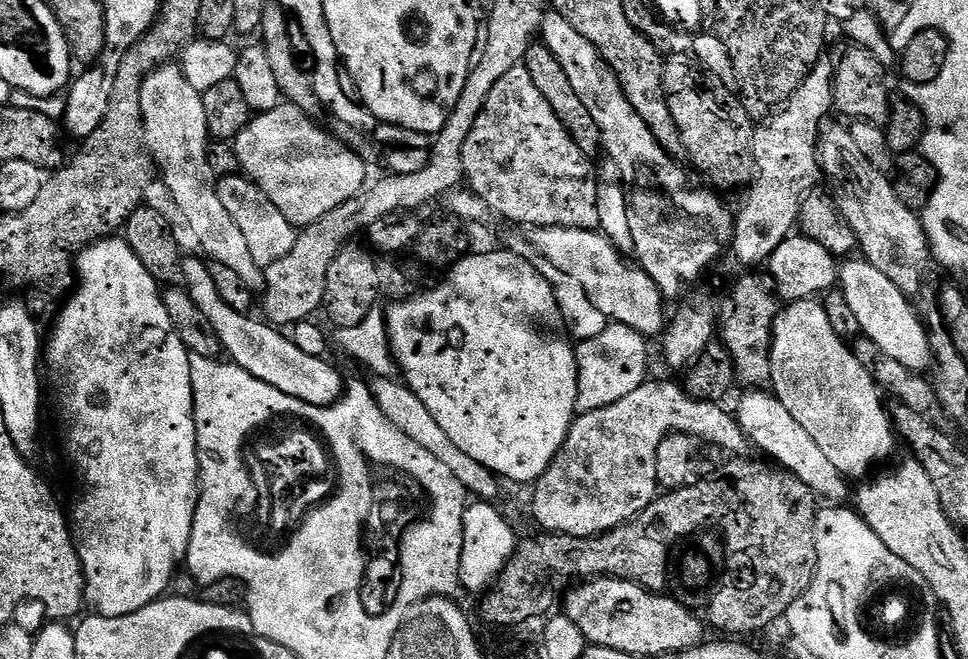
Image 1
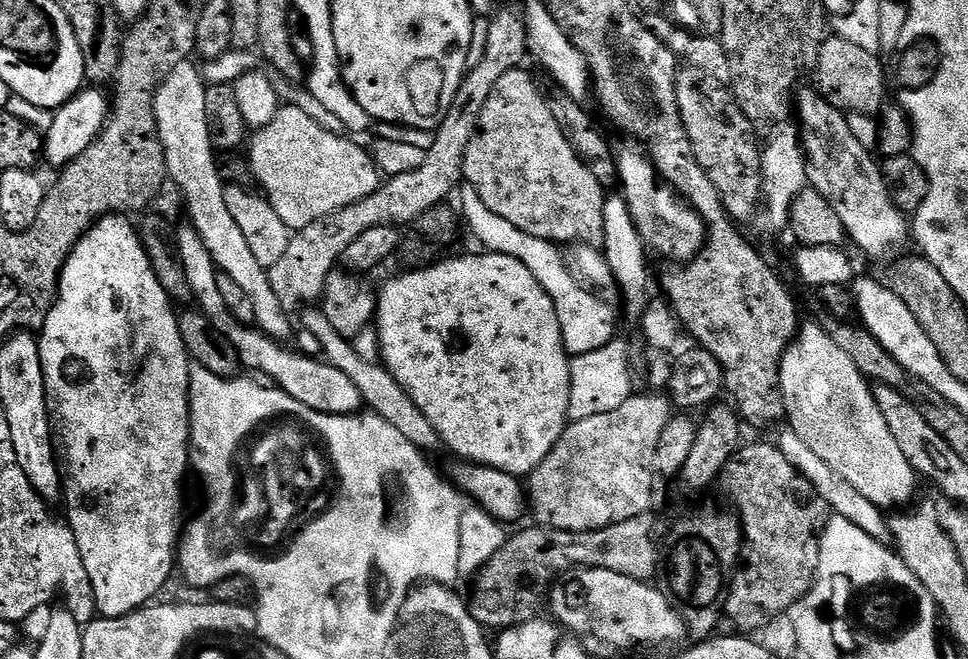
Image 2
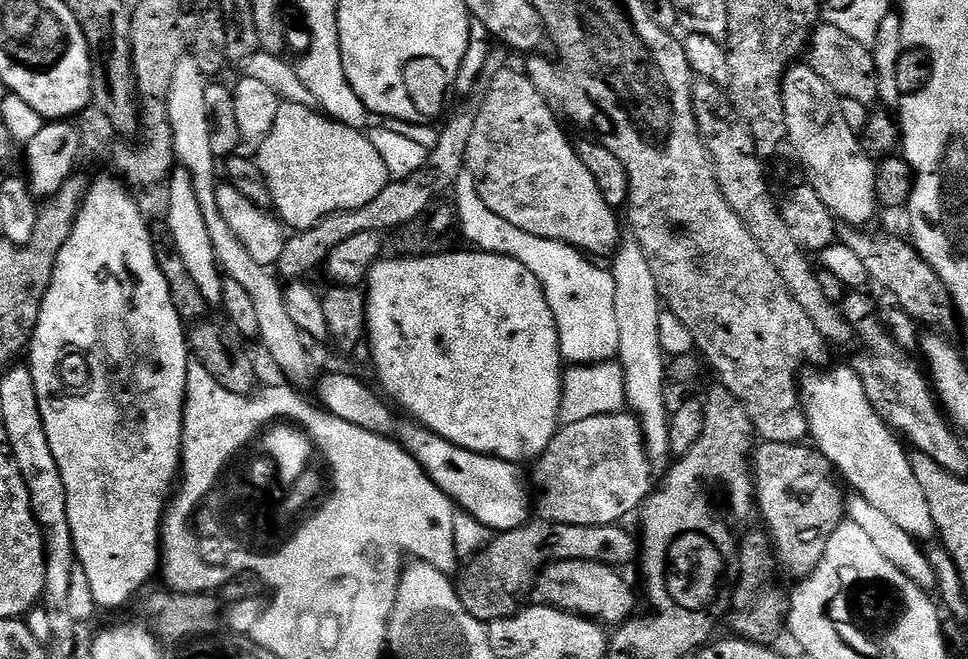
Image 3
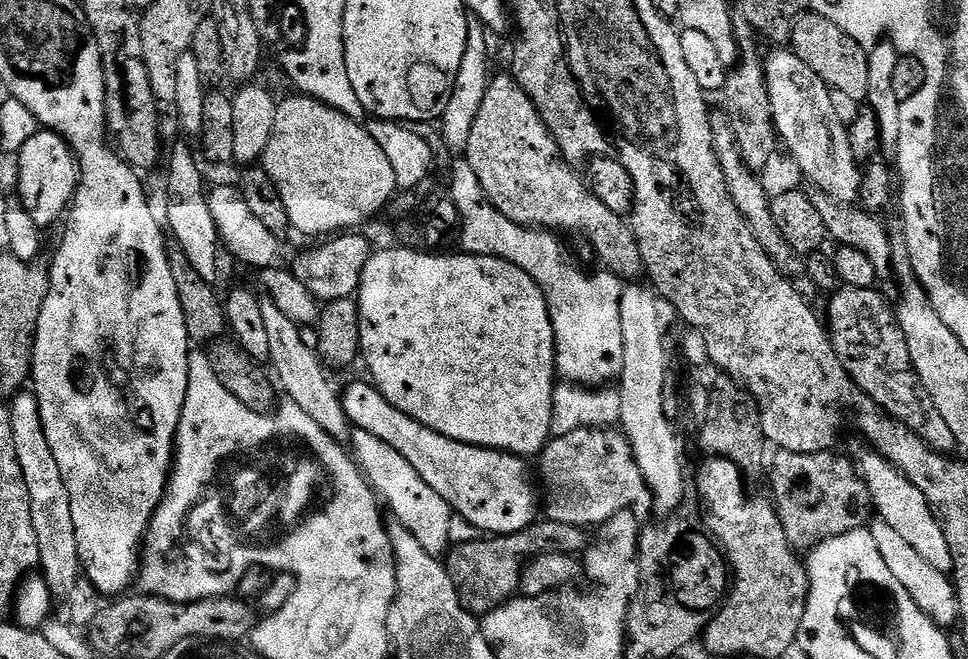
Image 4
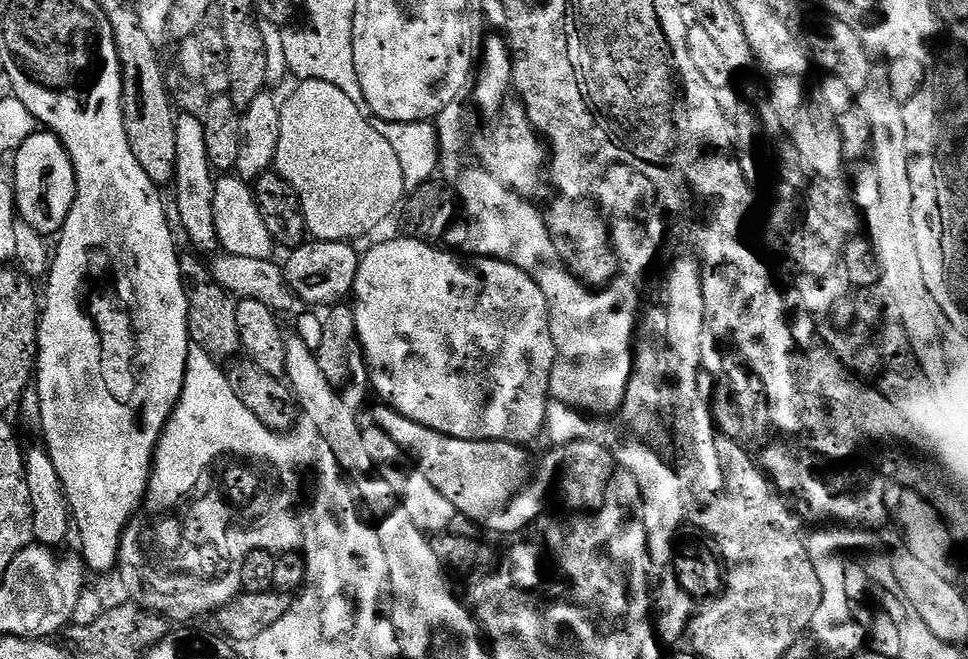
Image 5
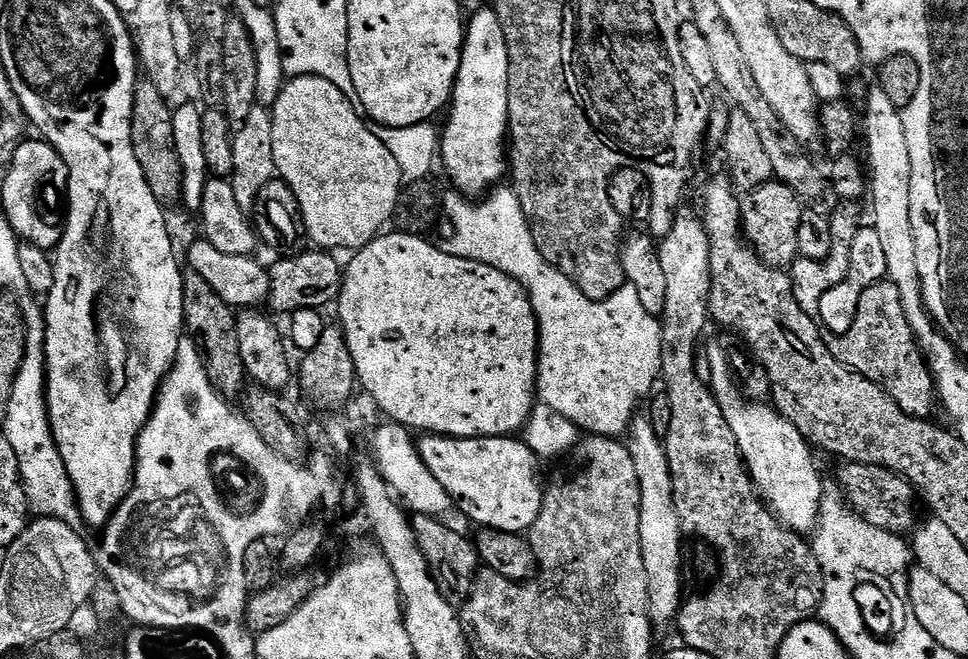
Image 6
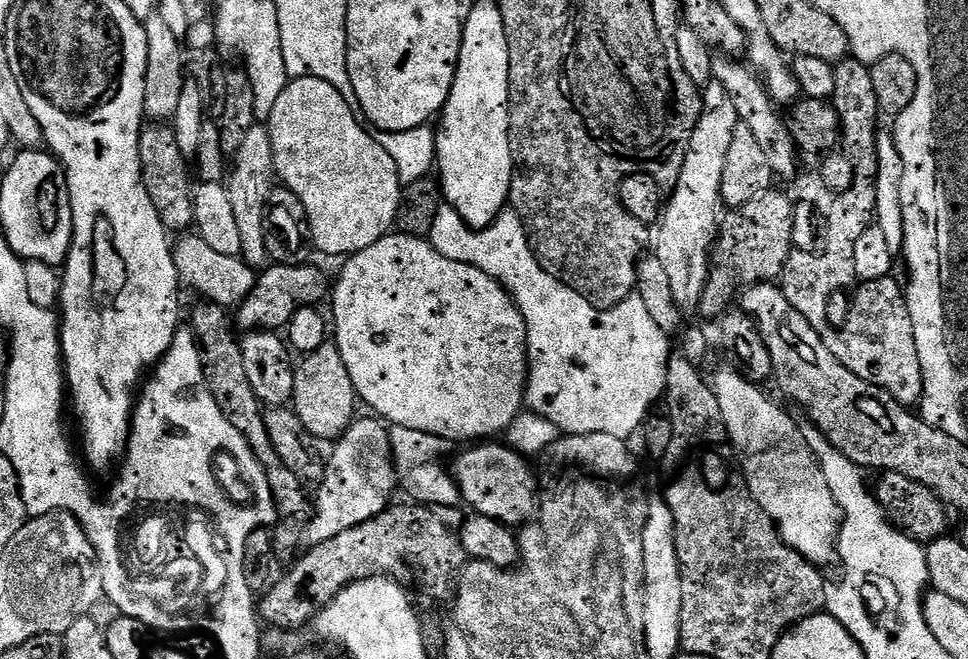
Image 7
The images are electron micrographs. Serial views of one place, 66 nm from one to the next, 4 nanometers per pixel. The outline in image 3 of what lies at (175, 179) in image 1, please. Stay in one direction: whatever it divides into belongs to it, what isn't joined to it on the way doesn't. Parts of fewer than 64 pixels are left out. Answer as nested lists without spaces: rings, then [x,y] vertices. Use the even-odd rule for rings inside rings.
[[[189,54],[180,59],[178,70],[174,70],[174,82],[170,84],[168,95],[168,117],[174,134],[176,159],[179,167],[185,168],[192,176],[194,190],[198,194],[198,206],[202,206],[202,218],[206,218],[206,230],[210,230],[210,242],[214,242],[214,254],[221,273],[227,279],[240,283],[246,289],[246,294],[250,294],[258,317],[259,343],[264,343],[269,358],[290,379],[300,380],[303,376],[312,375],[315,377],[317,357],[310,350],[306,350],[302,342],[304,333],[298,330],[298,326],[294,326],[294,318],[286,310],[285,285],[281,283],[272,268],[258,266],[258,262],[250,258],[246,246],[238,242],[238,234],[230,230],[226,218],[222,218],[222,210],[218,210],[218,198],[216,197],[218,158],[210,150],[210,122],[206,114],[206,86],[208,83],[209,81],[198,68],[198,62],[193,56]]]

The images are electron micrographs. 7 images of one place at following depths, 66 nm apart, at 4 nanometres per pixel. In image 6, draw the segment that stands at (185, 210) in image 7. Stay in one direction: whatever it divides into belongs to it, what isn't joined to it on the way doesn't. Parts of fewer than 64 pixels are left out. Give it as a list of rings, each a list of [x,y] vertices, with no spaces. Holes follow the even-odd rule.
[[[137,83],[130,121],[134,158],[138,158],[142,174],[146,174],[146,186],[150,186],[150,194],[154,194],[162,206],[179,205],[182,194],[182,162],[178,162],[178,150],[174,146],[173,109],[168,108],[168,104],[169,101],[160,95],[154,85]]]

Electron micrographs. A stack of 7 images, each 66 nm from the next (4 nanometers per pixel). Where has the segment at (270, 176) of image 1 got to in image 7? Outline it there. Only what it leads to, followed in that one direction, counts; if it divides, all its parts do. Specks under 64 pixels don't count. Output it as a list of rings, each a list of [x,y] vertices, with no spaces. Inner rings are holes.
[[[297,76],[289,79],[266,121],[270,146],[274,146],[274,166],[279,183],[292,191],[305,207],[311,243],[326,255],[339,258],[366,250],[366,246],[374,246],[374,242],[393,231],[402,187],[394,159],[358,116],[356,121],[356,116],[346,98],[342,98],[330,82],[322,82],[313,76]]]

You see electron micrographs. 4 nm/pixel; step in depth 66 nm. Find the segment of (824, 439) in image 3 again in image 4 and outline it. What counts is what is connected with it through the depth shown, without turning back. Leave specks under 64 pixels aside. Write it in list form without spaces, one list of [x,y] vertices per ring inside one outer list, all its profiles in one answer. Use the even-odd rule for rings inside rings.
[[[871,455],[858,460],[858,471],[872,495],[875,515],[884,520],[886,526],[891,526],[921,558],[926,558],[926,562],[930,562],[934,570],[951,573],[950,546],[946,546],[946,534],[936,521],[936,515],[930,510],[926,494],[922,494],[922,490],[918,490],[918,486],[914,486],[914,482],[903,476],[885,456]]]

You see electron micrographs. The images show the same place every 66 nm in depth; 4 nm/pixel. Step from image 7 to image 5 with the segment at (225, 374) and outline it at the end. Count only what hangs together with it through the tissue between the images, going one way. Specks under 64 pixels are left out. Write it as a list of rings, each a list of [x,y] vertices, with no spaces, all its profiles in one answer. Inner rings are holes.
[[[191,255],[180,256],[182,286],[188,307],[189,341],[193,345],[204,348],[212,360],[217,362],[231,361],[241,351],[238,320],[236,318],[237,301],[229,296],[220,283],[213,278],[209,265],[203,264],[200,261],[203,259],[199,255]],[[235,352],[237,353],[235,354]]]

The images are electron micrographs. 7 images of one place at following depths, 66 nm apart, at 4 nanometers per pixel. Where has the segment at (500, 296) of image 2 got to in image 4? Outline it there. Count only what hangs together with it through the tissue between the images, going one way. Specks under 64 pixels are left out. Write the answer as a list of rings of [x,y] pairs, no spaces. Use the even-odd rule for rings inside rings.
[[[393,246],[393,248],[384,248],[373,251],[372,256],[366,262],[366,268],[362,270],[362,278],[360,279],[360,291],[358,293],[358,303],[360,305],[360,356],[362,364],[368,367],[371,383],[382,393],[390,403],[398,410],[402,410],[402,414],[406,414],[410,418],[414,418],[418,422],[422,422],[422,426],[426,426],[430,430],[434,430],[438,434],[442,434],[446,438],[454,438],[454,442],[466,442],[473,444],[479,448],[493,448],[499,452],[508,452],[511,456],[521,458],[539,457],[544,451],[544,445],[548,443],[551,435],[552,422],[552,399],[554,398],[556,385],[558,383],[558,373],[556,370],[556,339],[554,338],[554,326],[552,319],[548,313],[548,303],[544,297],[543,290],[538,286],[538,282],[534,282],[534,278],[530,278],[530,274],[526,274],[526,270],[522,270],[518,266],[514,266],[505,260],[499,260],[496,256],[474,256],[471,254],[459,254],[460,256],[436,256],[435,251],[416,252],[412,248],[402,248]]]

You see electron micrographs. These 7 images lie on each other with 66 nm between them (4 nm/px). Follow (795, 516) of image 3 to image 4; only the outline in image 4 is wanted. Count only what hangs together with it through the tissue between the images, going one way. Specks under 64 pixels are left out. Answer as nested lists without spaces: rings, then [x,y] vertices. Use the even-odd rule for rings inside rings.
[[[777,451],[773,460],[771,457],[770,499],[776,505],[776,517],[786,530],[786,538],[797,550],[811,550],[830,538],[863,529],[873,515],[872,495],[857,465],[834,453]]]

